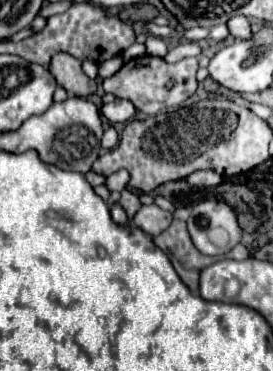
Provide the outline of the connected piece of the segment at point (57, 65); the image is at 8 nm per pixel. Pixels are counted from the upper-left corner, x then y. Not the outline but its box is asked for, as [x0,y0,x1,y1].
[50,52,96,98]

